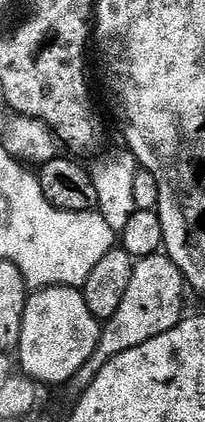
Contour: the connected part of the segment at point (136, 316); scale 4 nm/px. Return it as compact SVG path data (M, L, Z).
M161 252L149 258L139 259L133 268L133 279L130 288L126 291L126 296L122 299L121 307L103 327L98 348L94 356L90 356L90 360L86 360L83 368L76 373L75 385L87 388L107 362L114 360L130 348L138 348L173 330L186 314L184 290L186 291L184 273L172 263L167 253Z

